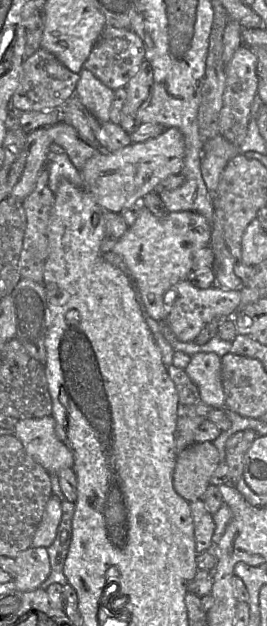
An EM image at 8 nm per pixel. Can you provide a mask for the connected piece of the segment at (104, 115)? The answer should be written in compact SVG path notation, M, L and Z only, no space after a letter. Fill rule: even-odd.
M82 69L75 89L75 96L101 123L110 122L110 109L114 91L105 86L90 71Z

